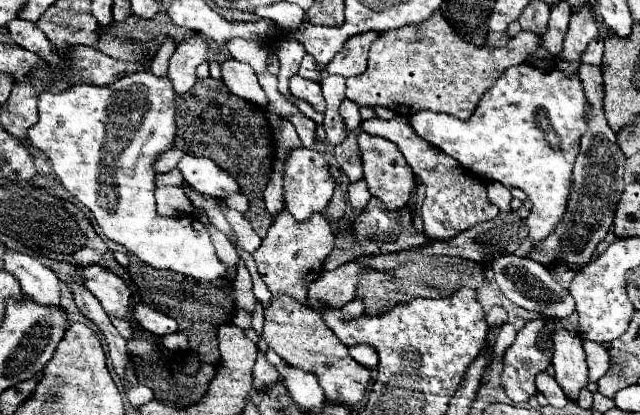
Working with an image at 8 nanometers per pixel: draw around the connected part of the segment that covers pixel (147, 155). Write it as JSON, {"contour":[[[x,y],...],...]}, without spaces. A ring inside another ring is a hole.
{"contour":[[[150,72],[132,74],[112,86],[74,84],[64,94],[42,94],[38,98],[40,120],[28,130],[32,146],[40,148],[50,160],[62,186],[82,202],[96,218],[108,240],[124,246],[136,254],[142,262],[158,270],[174,270],[192,278],[216,280],[222,278],[224,264],[218,260],[208,232],[194,216],[188,218],[160,218],[154,202],[154,170],[152,164],[158,154],[166,152],[174,144],[174,98],[170,78],[158,78]]]}

